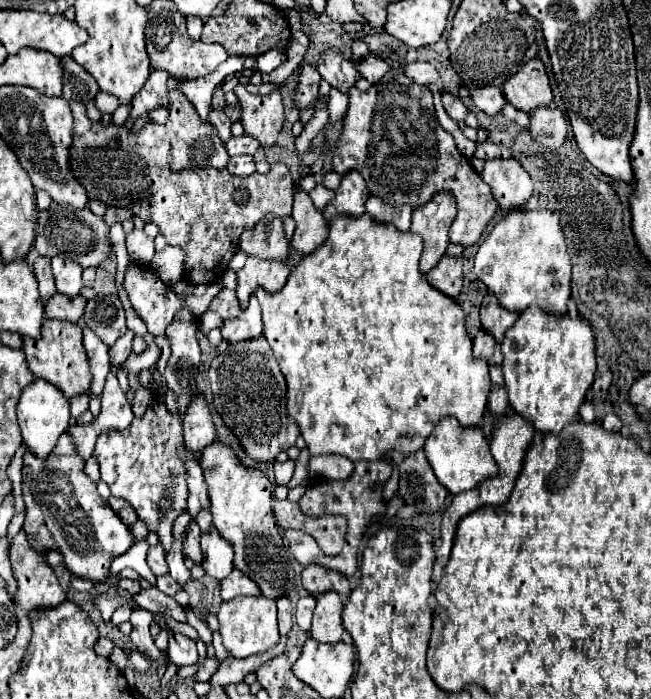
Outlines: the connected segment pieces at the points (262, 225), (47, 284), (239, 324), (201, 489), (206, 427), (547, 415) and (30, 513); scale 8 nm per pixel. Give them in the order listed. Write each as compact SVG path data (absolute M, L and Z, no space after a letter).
M276 216L262 218L252 230L246 230L240 236L240 250L246 256L284 262L290 254L290 246L284 236L282 220Z
M38 258L36 264L34 264L34 276L38 280L38 290L40 290L40 296L42 300L50 300L54 294L56 294L56 288L54 288L54 276L50 272L50 258Z
M256 296L250 298L250 304L246 310L240 312L238 318L226 320L222 326L222 338L230 344L242 342L242 340L252 340L262 334L262 314L260 314L260 304Z
M186 458L184 460L184 468L186 468L186 484L188 484L188 502L186 502L186 508L192 516L192 520L196 518L198 510L208 506L208 490L206 490L206 482L204 482L204 476L202 476L202 468L196 460L192 458Z
M198 394L186 414L184 414L184 444L190 452L202 452L206 446L210 446L216 438L216 428L210 416L210 410L202 398L202 394Z
M528 308L522 316L518 316L516 324L504 332L500 348L504 354L502 372L510 408L518 416L526 418L540 434L560 434L562 428L574 422L574 418L578 416L578 408L584 402L584 396L594 380L596 348L592 326L580 316L562 316L562 320L554 320L554 316L546 316L546 312L542 312L540 308Z
M64 432L54 448L54 452L46 460L38 460L26 452L22 456L22 488L24 488L24 502L26 502L26 520L22 530L30 536L30 546L36 552L56 550L64 556L64 566L76 578L92 580L100 584L102 580L110 578L110 564L116 556L122 556L134 544L134 536L130 526L126 526L120 516L100 498L96 484L84 472L84 460L78 456L74 440L68 432Z

